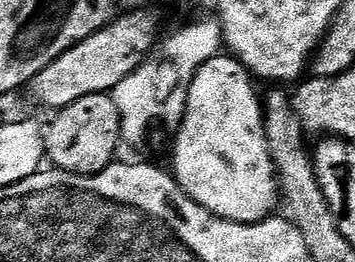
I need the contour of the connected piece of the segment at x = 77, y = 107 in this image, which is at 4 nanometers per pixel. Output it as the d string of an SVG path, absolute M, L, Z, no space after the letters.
M110 93L84 95L68 107L57 110L50 129L45 130L46 157L53 168L64 173L77 173L80 177L93 177L104 171L115 160L114 152L120 146L122 120Z

